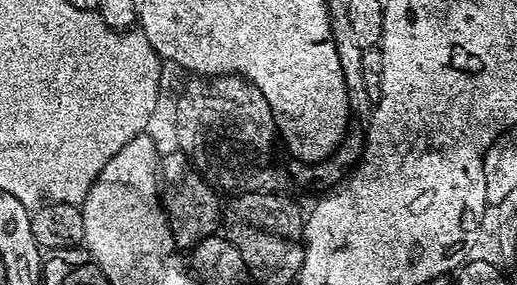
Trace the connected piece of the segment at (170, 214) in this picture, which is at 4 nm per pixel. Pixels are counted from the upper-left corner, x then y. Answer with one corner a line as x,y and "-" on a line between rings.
174,149
171,155
163,154
160,159
160,194
162,207
172,229
172,237
179,248
195,247
200,241
211,238
219,230
224,211
218,207
219,192
211,187
207,179
191,165
181,150

